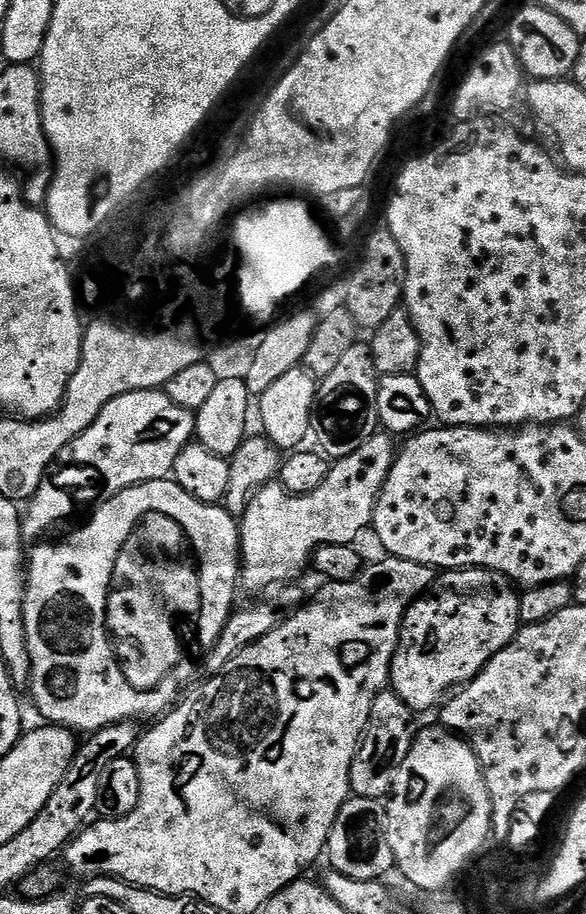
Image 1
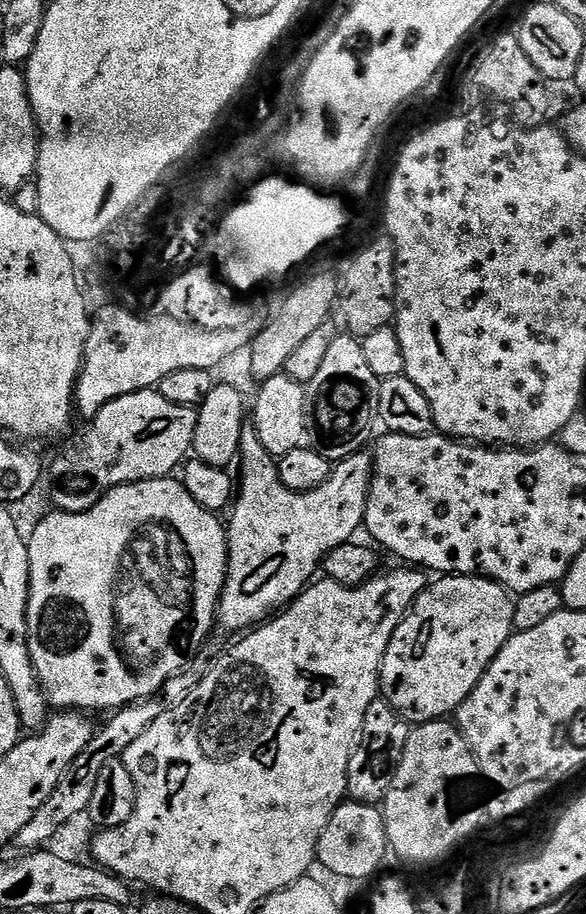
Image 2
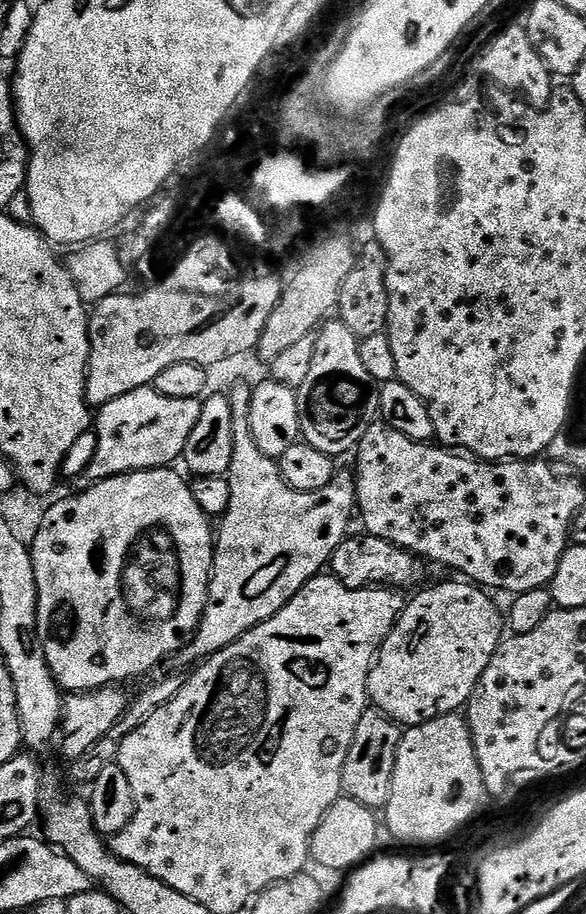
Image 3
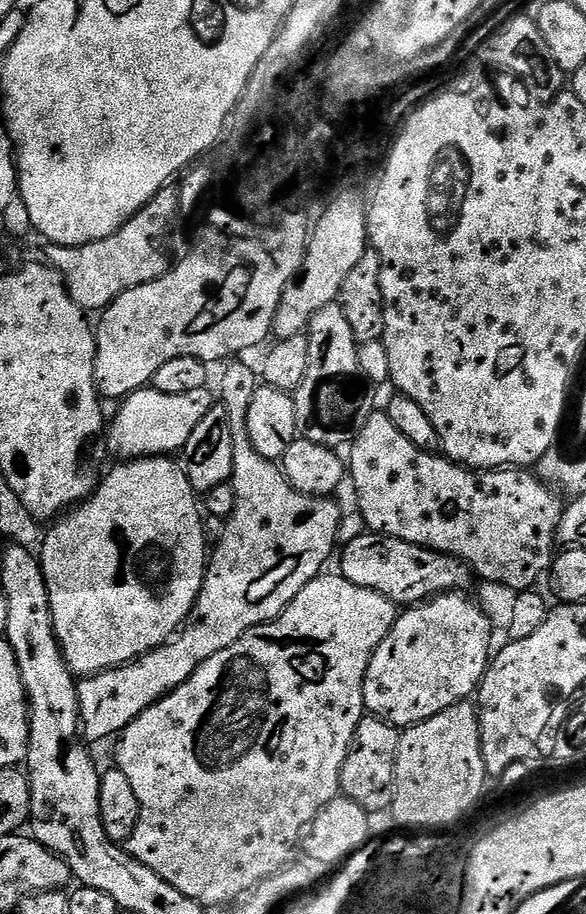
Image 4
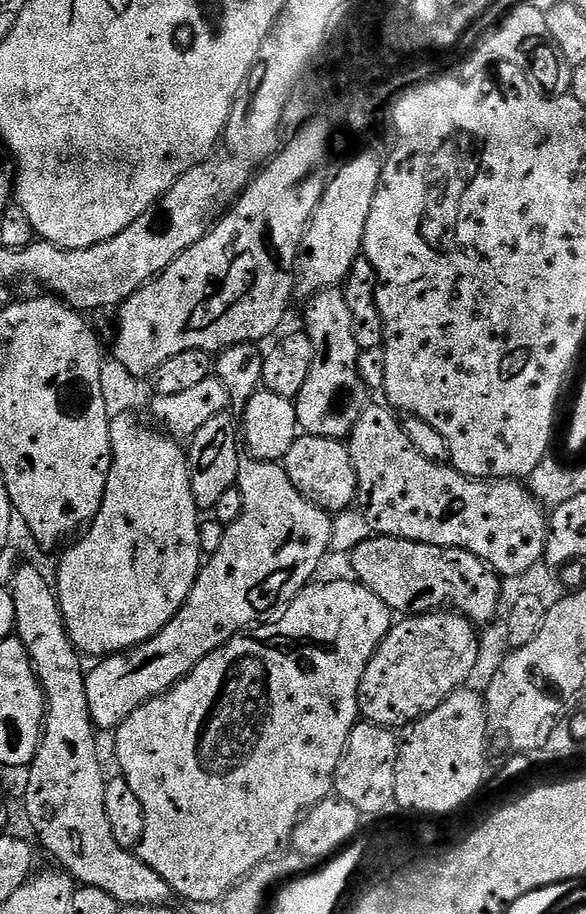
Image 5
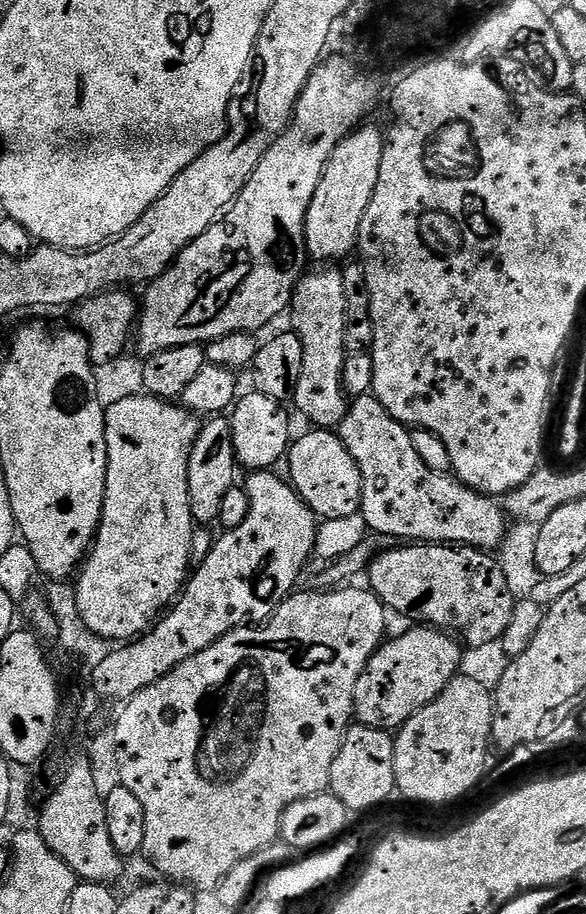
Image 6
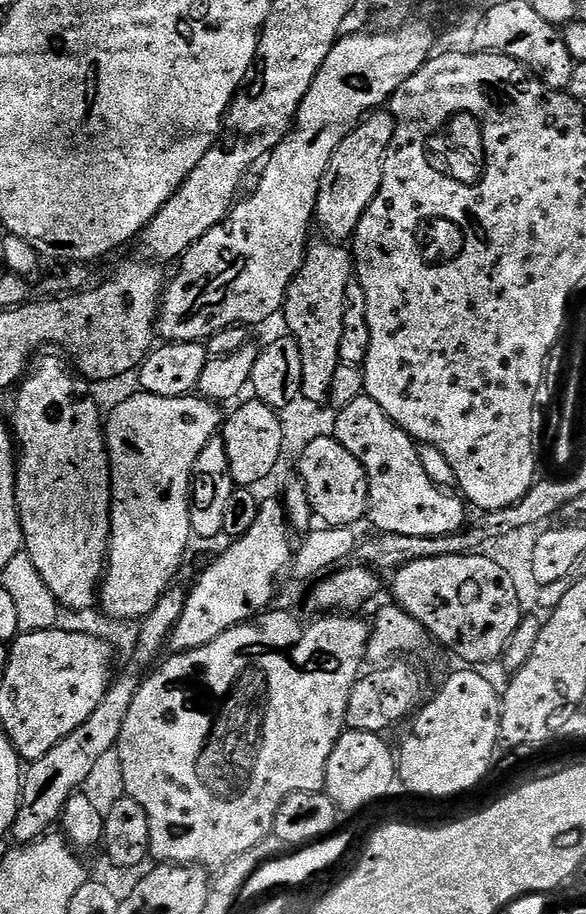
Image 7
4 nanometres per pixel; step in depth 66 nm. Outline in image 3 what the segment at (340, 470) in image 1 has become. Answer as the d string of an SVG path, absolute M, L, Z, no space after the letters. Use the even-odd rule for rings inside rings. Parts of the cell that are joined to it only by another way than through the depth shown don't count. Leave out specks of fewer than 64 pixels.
M236 384L230 391L232 409L234 410L234 458L227 470L230 482L230 506L224 512L214 536L212 554L212 577L208 587L208 601L200 619L196 635L186 647L178 653L178 660L184 664L195 665L209 656L230 646L242 634L246 634L254 626L266 622L282 606L286 606L306 586L306 582L321 575L329 567L334 550L342 541L348 539L348 527L352 521L356 506L356 486L344 474L337 475L322 490L303 492L294 490L282 478L279 463L273 457L262 454L258 450L258 442L254 442L254 430L250 430L250 402L253 385Z

